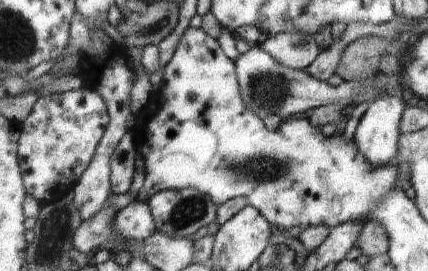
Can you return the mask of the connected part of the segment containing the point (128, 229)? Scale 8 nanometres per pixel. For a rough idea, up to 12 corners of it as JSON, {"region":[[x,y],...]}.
{"region":[[137,200],[116,215],[120,240],[153,234],[150,205]]}

